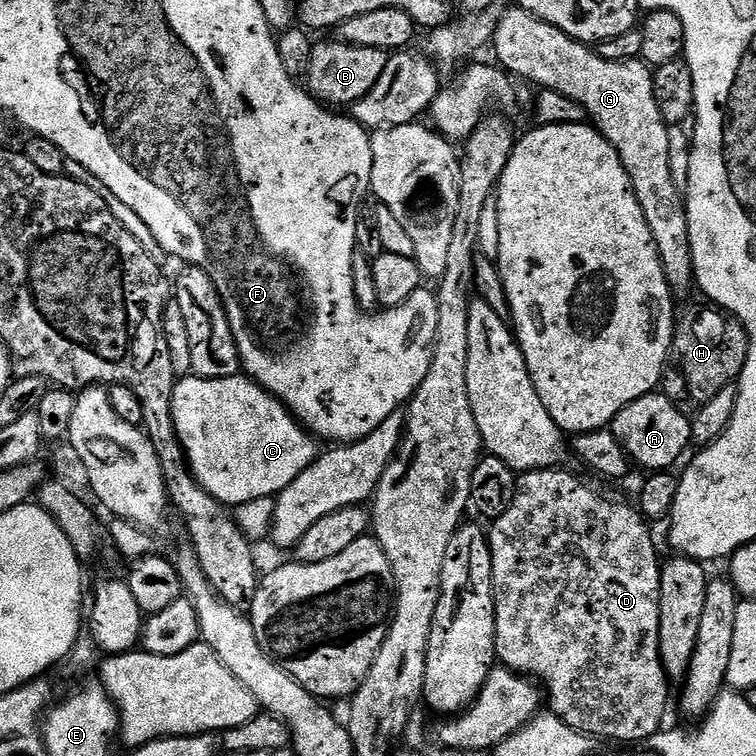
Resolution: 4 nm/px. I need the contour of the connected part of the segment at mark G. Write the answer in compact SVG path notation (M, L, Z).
M512 6L508 9L498 24L491 47L496 48L497 58L495 59L505 72L521 81L524 79L537 84L535 86L537 89L549 88L558 94L566 94L566 98L570 98L579 108L584 109L584 115L592 127L604 135L606 142L610 142L610 146L614 146L618 158L622 158L622 166L626 166L626 174L630 174L630 182L634 186L638 206L642 206L642 214L646 214L650 234L654 234L654 246L658 246L658 258L662 262L662 270L666 274L668 287L677 293L686 291L688 287L691 289L694 277L690 254L688 210L681 187L676 185L670 174L669 125L665 124L658 110L658 102L654 98L653 69L639 58L634 60L602 58L599 51L580 43L579 40L571 40L562 30L542 22L536 16L531 16L526 9L519 6Z

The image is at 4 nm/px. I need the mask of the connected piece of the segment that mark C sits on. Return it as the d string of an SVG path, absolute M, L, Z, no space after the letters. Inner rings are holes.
M191 374L177 379L172 392L172 417L176 437L183 446L188 469L201 486L225 506L239 506L258 498L280 495L318 455L317 441L307 428L285 408L281 400L269 394L261 384L241 374L221 380L203 380Z

